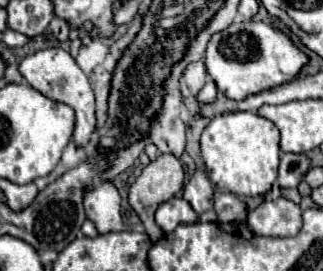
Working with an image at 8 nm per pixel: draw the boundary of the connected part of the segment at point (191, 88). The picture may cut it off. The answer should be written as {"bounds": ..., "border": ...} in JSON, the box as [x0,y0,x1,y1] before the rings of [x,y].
{"bounds":[180,63,206,117],"border":[[[190,63],[186,69],[184,69],[184,73],[182,73],[182,77],[180,77],[180,91],[182,91],[182,95],[184,95],[184,105],[186,105],[186,109],[190,111],[190,115],[194,117],[194,113],[196,113],[196,93],[200,91],[200,87],[204,85],[204,81],[206,81],[206,69],[204,69],[204,63]]]}

